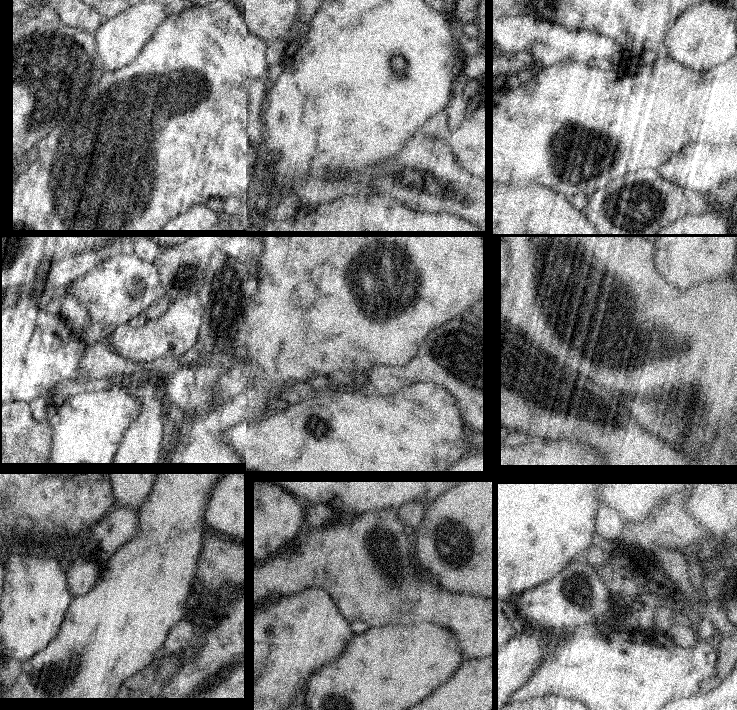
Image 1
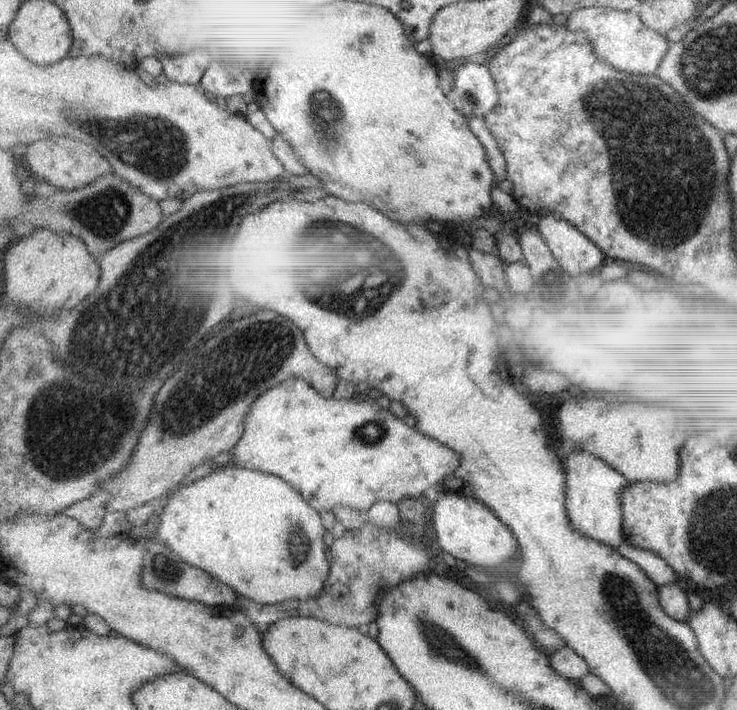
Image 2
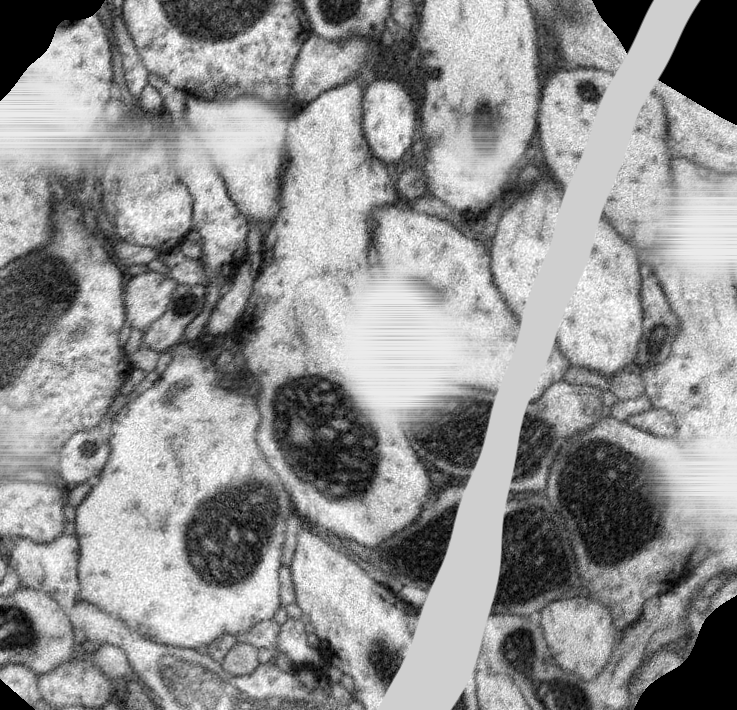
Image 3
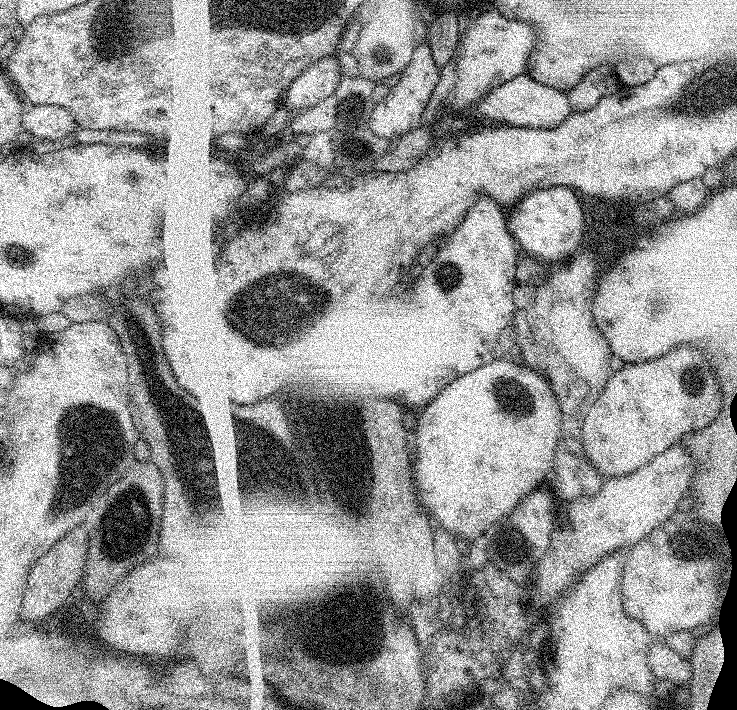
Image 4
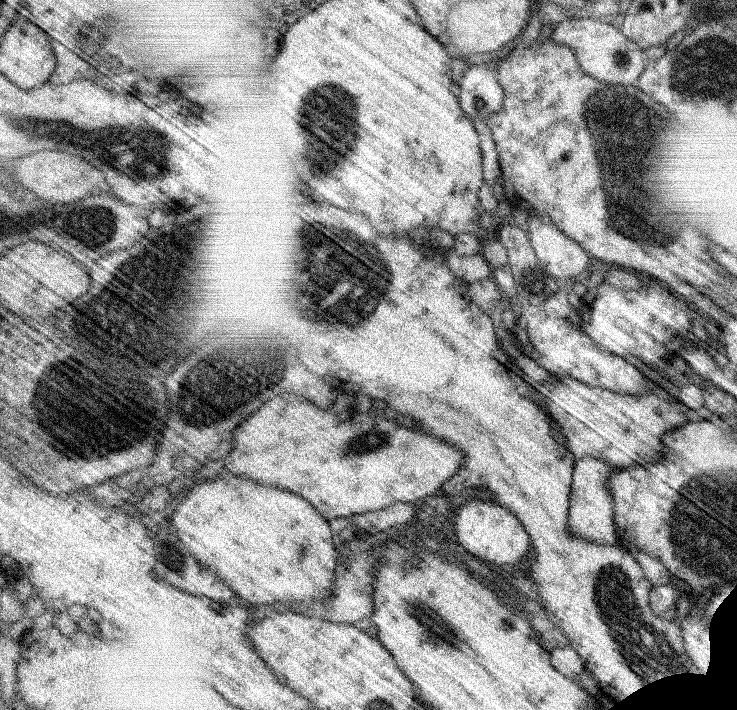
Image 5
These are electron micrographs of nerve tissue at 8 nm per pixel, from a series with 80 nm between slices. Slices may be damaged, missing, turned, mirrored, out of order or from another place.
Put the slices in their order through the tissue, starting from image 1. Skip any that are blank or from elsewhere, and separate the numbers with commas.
1, 4, 2, 5, 3

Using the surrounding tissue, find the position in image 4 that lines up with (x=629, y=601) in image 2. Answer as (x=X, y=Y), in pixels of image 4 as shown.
(x=634, y=111)

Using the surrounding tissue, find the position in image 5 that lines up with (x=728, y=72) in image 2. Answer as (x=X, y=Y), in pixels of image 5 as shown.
(x=710, y=83)

